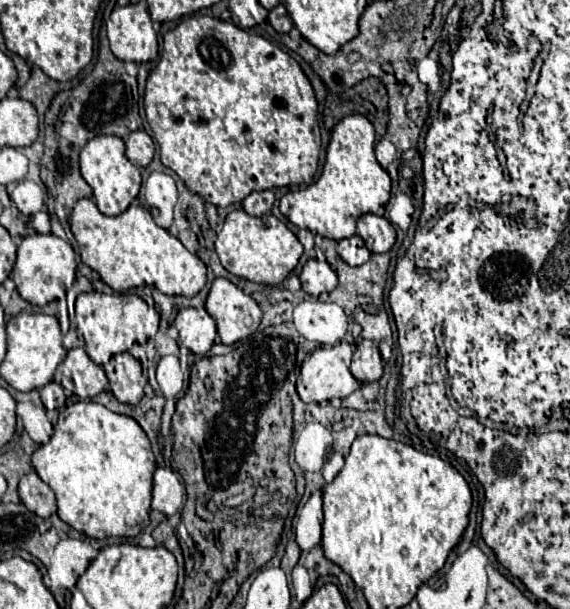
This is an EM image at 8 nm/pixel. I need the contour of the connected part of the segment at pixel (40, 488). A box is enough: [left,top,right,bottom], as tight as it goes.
[19,472,57,518]

